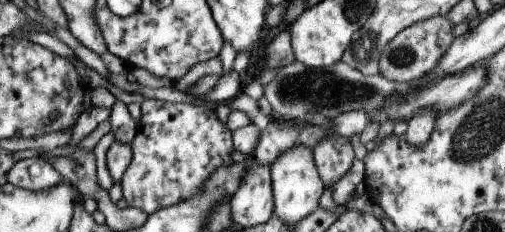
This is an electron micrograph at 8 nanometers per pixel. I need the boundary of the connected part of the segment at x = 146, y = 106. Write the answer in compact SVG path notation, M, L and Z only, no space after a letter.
M148 99L140 103L140 118L137 120L137 131L130 141L132 156L127 169L121 176L122 197L128 206L144 211L145 215L153 214L161 208L178 204L197 194L218 167L233 163L231 157L234 147L230 130L216 119L213 106L202 100L193 102L166 102Z

